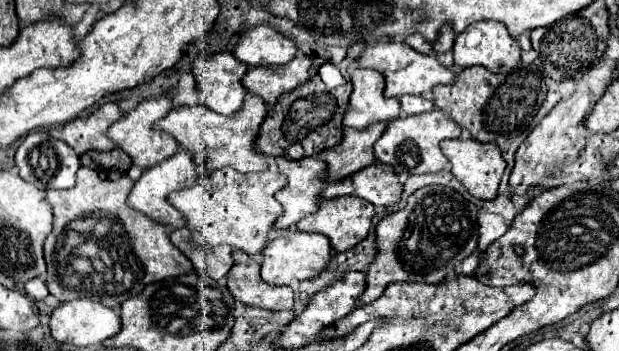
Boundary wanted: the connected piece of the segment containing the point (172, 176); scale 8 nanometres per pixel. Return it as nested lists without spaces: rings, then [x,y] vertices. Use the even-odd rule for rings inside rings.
[[[182,148],[182,150],[176,152],[174,156],[170,156],[170,158],[166,158],[164,162],[160,162],[160,164],[156,164],[156,166],[152,166],[152,168],[148,168],[148,170],[142,172],[140,180],[134,184],[134,188],[132,188],[130,196],[128,196],[128,206],[132,206],[132,208],[136,208],[136,210],[140,210],[140,212],[144,212],[144,214],[148,214],[148,216],[152,216],[154,220],[158,220],[158,222],[162,222],[162,224],[180,228],[180,226],[186,224],[184,214],[180,214],[180,212],[168,202],[168,196],[170,196],[170,192],[174,192],[174,190],[190,188],[192,184],[196,184],[196,180],[200,180],[200,174],[198,174],[196,168],[194,168],[192,152],[188,152],[188,150]]]

